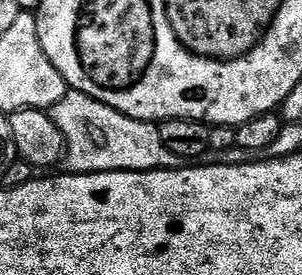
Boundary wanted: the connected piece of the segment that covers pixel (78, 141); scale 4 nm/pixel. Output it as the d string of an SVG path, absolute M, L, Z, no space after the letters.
M69 90L61 102L49 110L51 121L61 130L65 149L66 171L71 174L85 172L157 172L168 168L184 167L185 161L177 158L159 140L154 123L134 120L84 92Z

